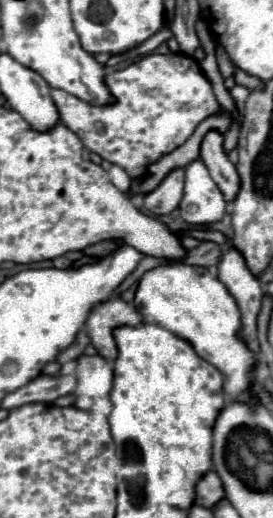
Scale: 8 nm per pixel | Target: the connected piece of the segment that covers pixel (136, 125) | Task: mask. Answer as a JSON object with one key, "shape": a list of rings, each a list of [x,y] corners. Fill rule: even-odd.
{"shape":[[[147,54],[132,66],[110,74],[106,78],[106,84],[108,84],[112,96],[116,98],[116,104],[112,104],[112,106],[92,106],[64,90],[50,90],[50,94],[52,94],[52,100],[58,108],[58,112],[60,112],[60,120],[72,132],[78,134],[84,148],[100,154],[102,158],[106,158],[112,164],[122,166],[132,178],[142,176],[150,162],[156,162],[160,156],[172,152],[182,142],[186,142],[186,138],[196,130],[196,126],[202,120],[220,112],[220,106],[212,92],[212,86],[202,76],[198,62],[184,54],[166,54],[166,56],[164,54]]]}

